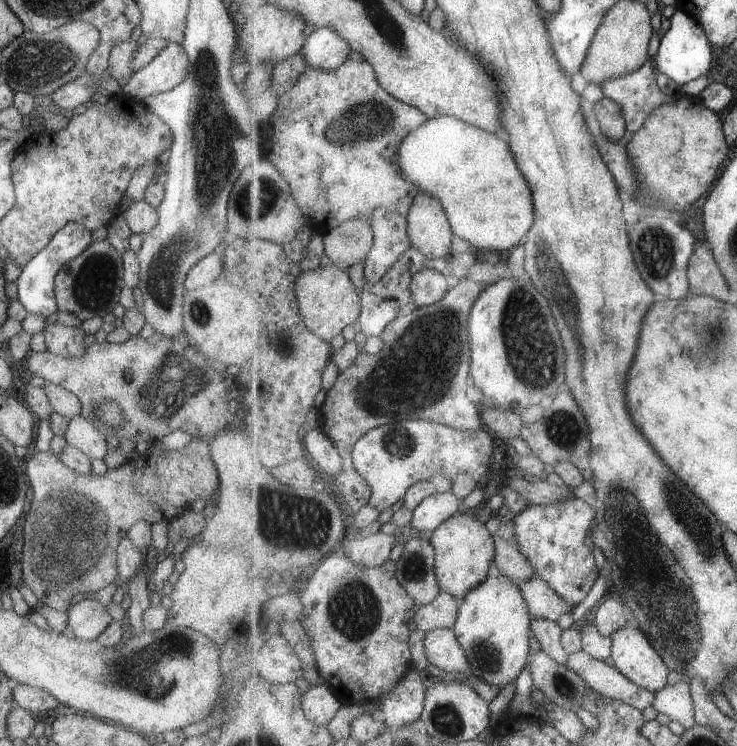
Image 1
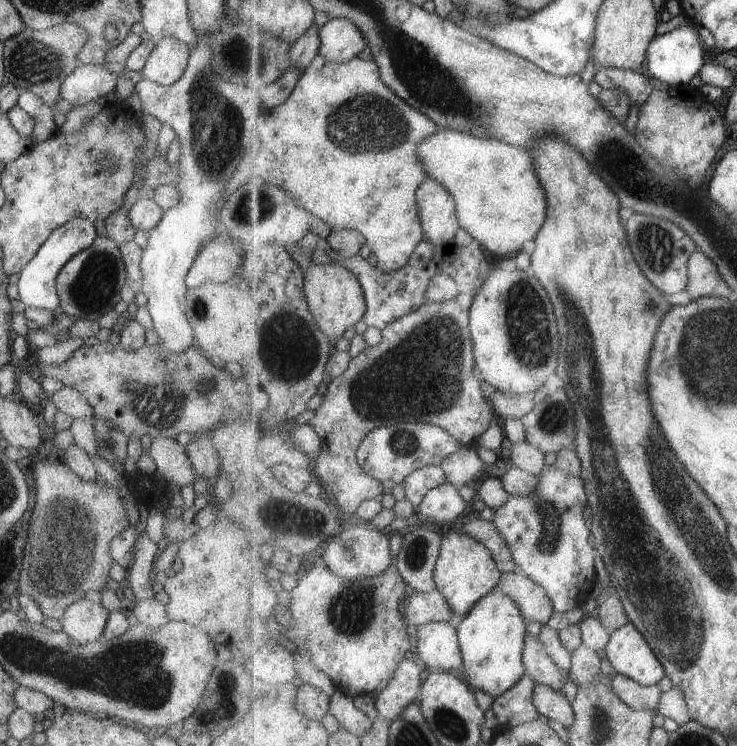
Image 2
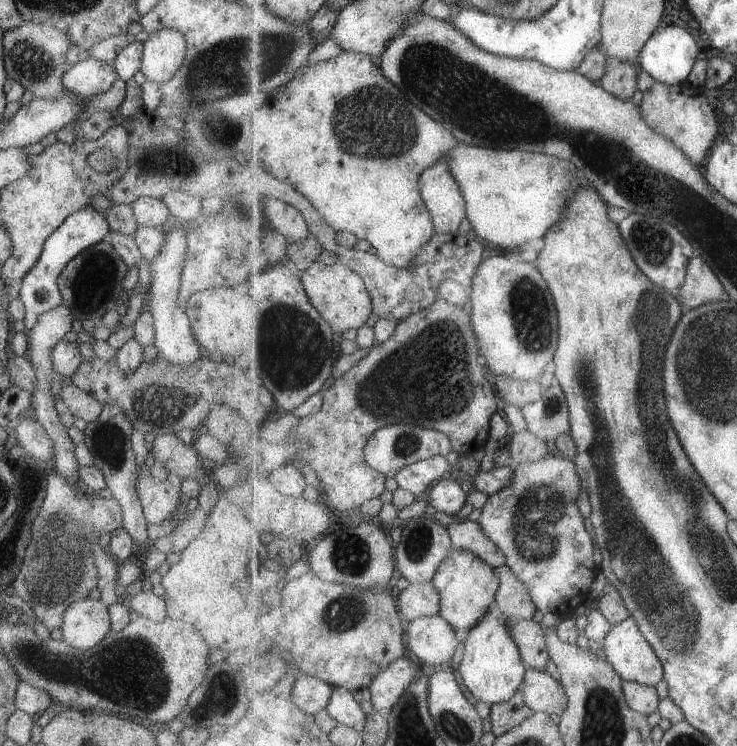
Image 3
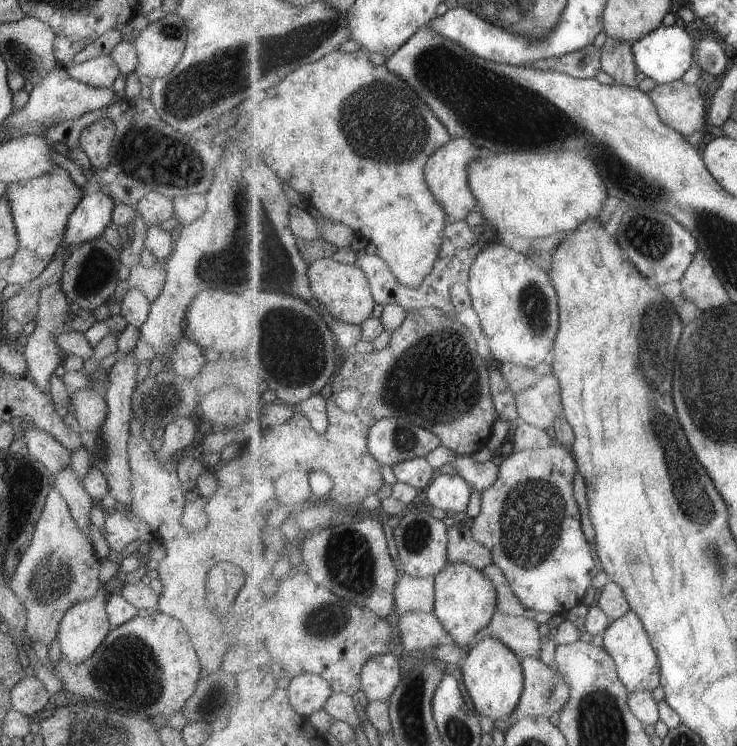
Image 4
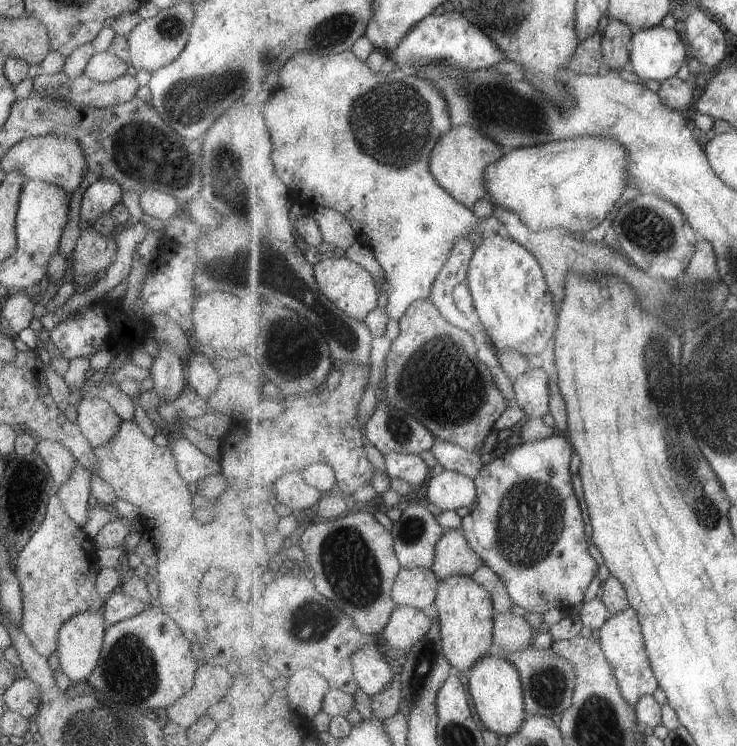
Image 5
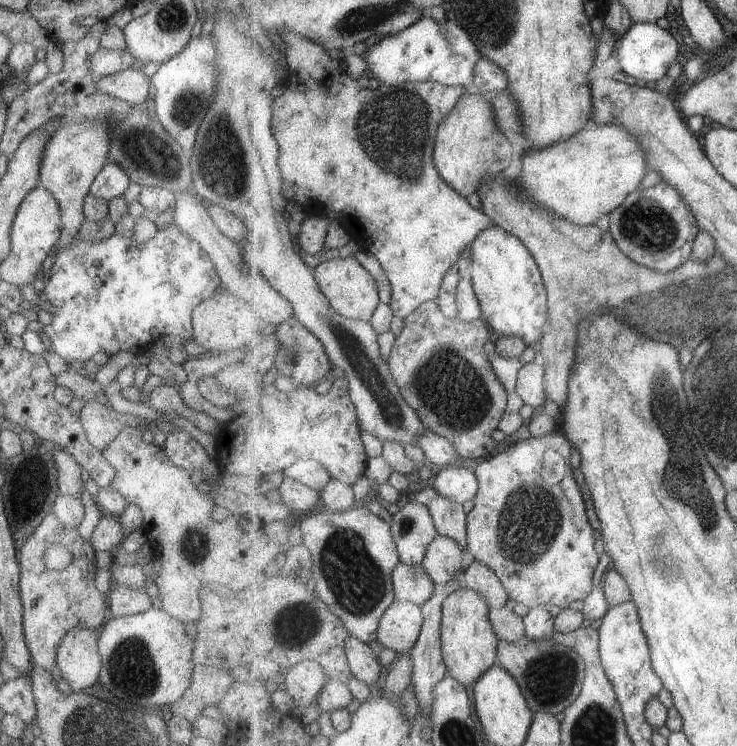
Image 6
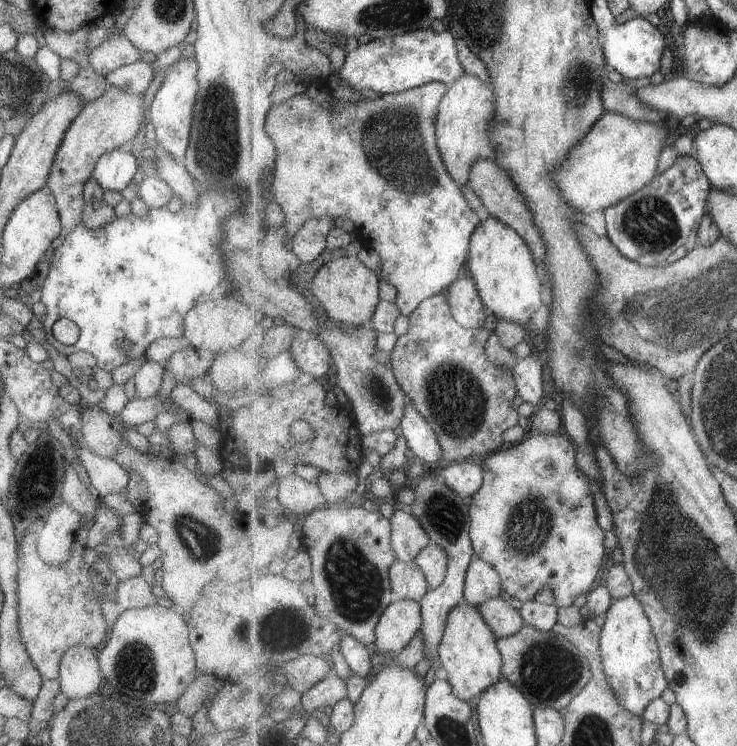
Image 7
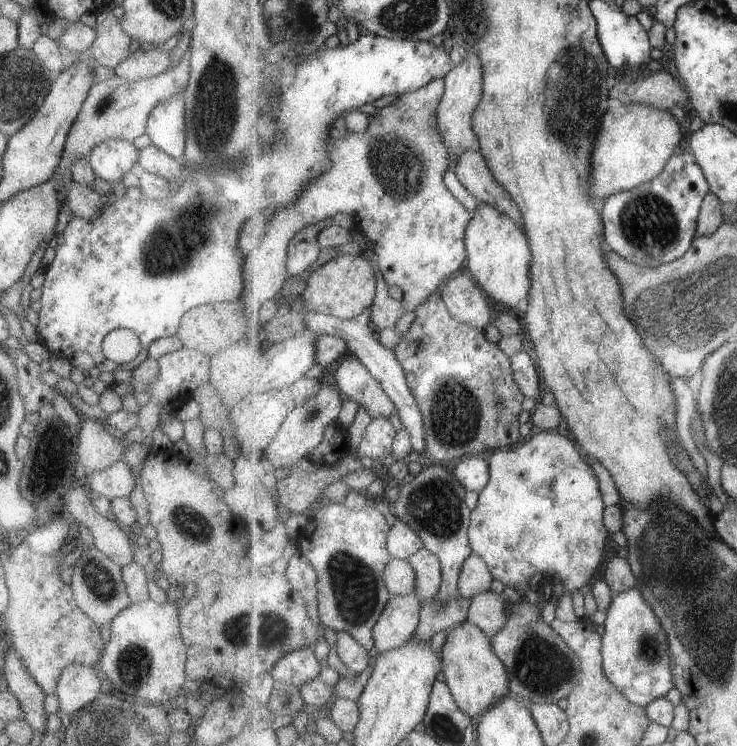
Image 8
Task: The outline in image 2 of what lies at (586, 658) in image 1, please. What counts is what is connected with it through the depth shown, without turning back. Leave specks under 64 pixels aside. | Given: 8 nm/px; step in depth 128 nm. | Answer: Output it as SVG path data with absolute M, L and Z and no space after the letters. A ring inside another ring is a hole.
M615 671L610 674L608 688L614 691L627 706L638 711L658 708L662 695L661 688L656 684L645 686L634 678Z

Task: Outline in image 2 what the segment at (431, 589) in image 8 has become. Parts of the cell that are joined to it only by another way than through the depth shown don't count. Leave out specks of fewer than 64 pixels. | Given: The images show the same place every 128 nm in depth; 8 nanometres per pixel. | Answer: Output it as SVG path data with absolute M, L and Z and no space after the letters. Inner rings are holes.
M476 518L464 524L460 530L484 542L485 546L492 550L493 556L503 574L515 573L519 570L509 543L493 521Z

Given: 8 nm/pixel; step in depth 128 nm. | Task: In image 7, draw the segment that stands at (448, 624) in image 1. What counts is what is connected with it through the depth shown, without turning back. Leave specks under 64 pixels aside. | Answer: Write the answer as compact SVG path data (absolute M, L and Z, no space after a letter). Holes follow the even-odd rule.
M395 561L391 570L392 591L396 600L423 600L430 591L425 571L415 562Z

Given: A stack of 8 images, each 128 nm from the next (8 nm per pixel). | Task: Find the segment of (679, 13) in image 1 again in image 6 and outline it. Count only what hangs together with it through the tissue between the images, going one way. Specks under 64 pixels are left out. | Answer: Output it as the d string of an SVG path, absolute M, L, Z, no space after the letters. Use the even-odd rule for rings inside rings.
M630 22L627 32L615 48L617 52L615 57L619 60L621 70L625 74L645 83L651 80L656 83L669 72L671 64L679 58L679 50L681 50L679 42L675 40L675 36L669 32L668 28L659 28L656 23Z

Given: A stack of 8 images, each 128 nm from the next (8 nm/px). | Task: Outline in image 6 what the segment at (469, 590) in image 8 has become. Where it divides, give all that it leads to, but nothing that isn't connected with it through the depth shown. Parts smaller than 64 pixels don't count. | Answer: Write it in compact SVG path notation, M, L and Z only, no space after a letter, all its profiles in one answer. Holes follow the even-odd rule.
M470 560L464 570L463 584L479 591L491 608L503 608L509 600L508 590L497 576L496 571L479 561Z

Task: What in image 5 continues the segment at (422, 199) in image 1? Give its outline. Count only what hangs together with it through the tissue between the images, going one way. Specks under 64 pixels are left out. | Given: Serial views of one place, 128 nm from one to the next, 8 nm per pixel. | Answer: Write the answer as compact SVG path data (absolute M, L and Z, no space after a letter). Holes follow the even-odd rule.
M461 125L453 127L439 139L436 148L432 150L430 170L445 190L463 205L473 208L477 201L489 196L484 179L485 168L503 158L506 152L507 149L481 131L475 130L471 125Z

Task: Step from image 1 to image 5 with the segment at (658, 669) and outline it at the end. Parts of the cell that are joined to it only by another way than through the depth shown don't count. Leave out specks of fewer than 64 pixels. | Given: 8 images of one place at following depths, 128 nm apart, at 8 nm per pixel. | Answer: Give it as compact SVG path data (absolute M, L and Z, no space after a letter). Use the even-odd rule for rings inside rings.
M629 606L623 612L607 619L599 632L600 643L619 679L621 692L636 710L639 699L645 695L655 694L660 686L646 646L640 615L635 607Z

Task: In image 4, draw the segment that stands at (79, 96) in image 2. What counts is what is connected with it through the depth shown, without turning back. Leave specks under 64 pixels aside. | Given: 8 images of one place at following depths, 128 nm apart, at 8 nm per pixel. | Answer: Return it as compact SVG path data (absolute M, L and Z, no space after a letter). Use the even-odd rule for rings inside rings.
M110 55L98 56L80 63L73 63L66 71L71 79L98 89L111 87L113 81L120 73Z

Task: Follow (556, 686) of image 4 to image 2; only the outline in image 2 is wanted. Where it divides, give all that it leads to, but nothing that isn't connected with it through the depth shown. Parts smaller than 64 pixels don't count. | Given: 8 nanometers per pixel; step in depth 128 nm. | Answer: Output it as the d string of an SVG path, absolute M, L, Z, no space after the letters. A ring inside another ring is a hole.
M537 684L533 688L533 703L537 705L541 717L559 722L565 729L570 729L575 724L573 704L554 688Z

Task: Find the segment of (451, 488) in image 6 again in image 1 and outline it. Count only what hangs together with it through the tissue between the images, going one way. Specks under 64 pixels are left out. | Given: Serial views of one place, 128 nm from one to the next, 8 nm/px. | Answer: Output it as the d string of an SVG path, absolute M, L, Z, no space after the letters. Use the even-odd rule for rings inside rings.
M453 492L428 496L415 510L411 526L423 532L436 531L461 508L460 498Z

